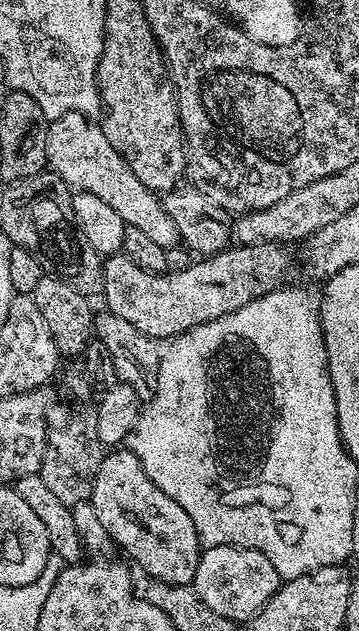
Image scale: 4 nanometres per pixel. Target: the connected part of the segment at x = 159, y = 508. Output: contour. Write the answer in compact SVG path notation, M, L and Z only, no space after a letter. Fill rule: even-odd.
M111 448L104 453L90 504L97 508L97 520L109 532L112 543L118 549L120 546L148 574L148 579L170 586L194 583L201 553L197 528L193 528L189 512L153 484L132 450Z

